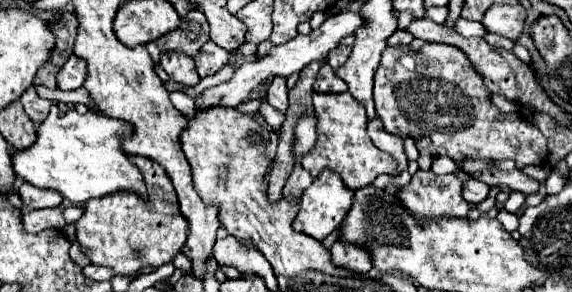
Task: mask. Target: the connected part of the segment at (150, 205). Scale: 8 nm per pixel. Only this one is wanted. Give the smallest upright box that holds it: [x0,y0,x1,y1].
[77,156,187,276]

